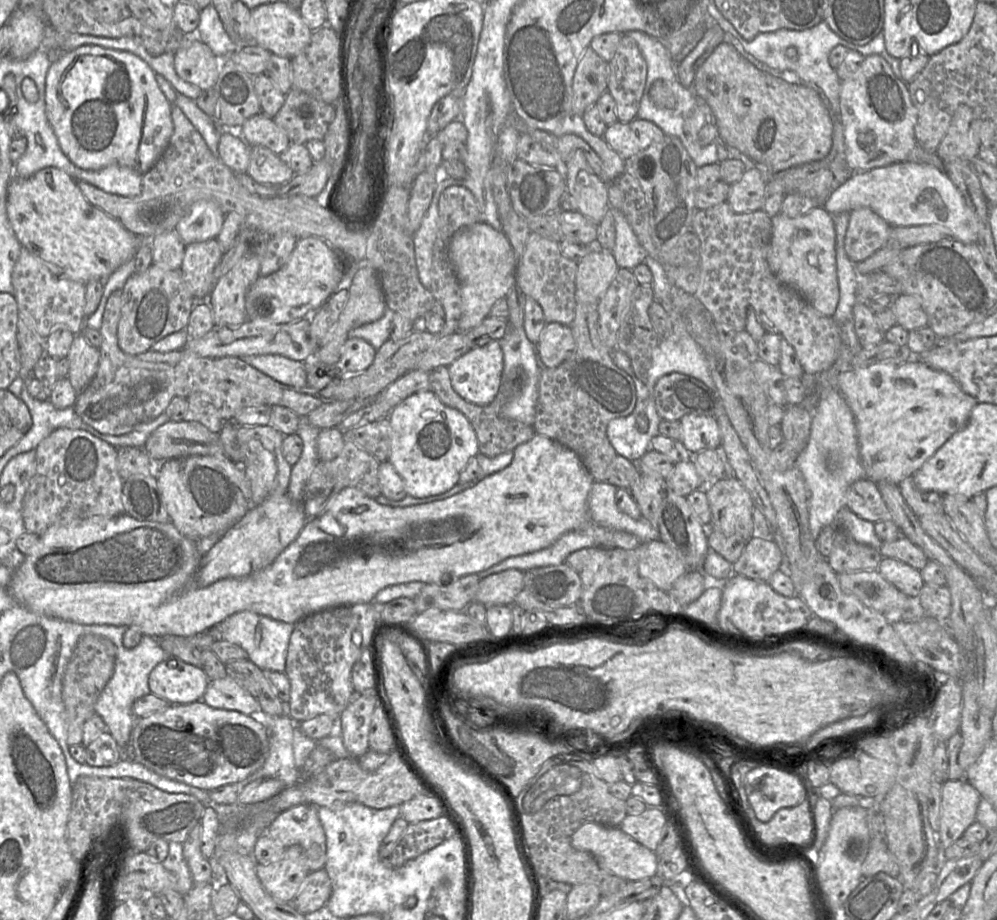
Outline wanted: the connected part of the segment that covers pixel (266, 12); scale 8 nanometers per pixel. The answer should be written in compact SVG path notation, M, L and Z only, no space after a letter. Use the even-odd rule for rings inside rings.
M285 2L260 5L251 10L253 42L284 58L297 56L311 41L313 31L298 10Z

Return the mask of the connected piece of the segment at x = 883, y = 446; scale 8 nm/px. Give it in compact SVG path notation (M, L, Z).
M915 355L909 361L903 363L875 363L865 368L850 367L840 372L836 377L836 387L843 395L849 408L851 409L856 425L860 457L866 472L866 477L876 482L887 481L898 485L907 477L912 477L914 473L931 457L935 452L957 431L961 430L968 422L970 413L978 403L972 396L962 390L960 385L947 373L931 368L923 363Z

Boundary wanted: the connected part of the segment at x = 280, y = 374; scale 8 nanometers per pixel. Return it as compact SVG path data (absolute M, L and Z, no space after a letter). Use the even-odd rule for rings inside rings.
M254 355L238 357L275 381L296 390L307 387L305 362L298 362L279 355Z

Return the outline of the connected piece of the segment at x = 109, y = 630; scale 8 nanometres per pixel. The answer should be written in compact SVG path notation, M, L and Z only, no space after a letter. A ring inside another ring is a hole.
M95 624L87 627L91 628L82 630L107 641L115 650L115 668L112 680L103 691L97 704L97 716L101 718L108 735L122 749L122 759L131 759L131 731L135 723L131 706L136 699L151 693L148 684L151 671L170 656L159 646L158 640L151 636L143 636L134 648L125 648L122 643L123 635L128 629L125 626Z

